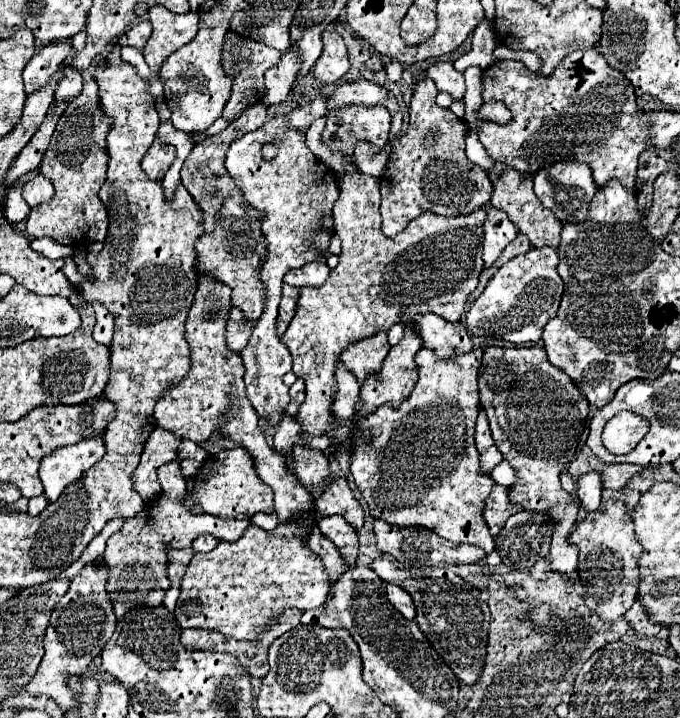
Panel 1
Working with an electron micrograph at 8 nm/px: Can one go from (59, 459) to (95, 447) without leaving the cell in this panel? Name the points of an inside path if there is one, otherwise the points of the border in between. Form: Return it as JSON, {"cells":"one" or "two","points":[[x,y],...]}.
{"cells":"one","points":[[84,449]]}

